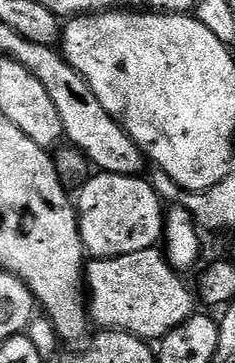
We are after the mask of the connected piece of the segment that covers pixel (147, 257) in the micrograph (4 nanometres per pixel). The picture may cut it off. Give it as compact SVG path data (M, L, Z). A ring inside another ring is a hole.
M158 247L149 250L137 250L137 254L125 254L121 258L113 258L112 260L92 259L85 268L85 292L89 297L89 316L92 321L99 323L98 327L103 330L114 330L117 332L128 332L138 338L138 340L146 340L148 342L158 342L162 340L165 334L169 334L169 330L173 330L177 326L181 326L186 320L196 315L195 300L197 304L197 296L191 293L191 288L186 284L184 277L180 273L171 268L170 262L166 255Z

